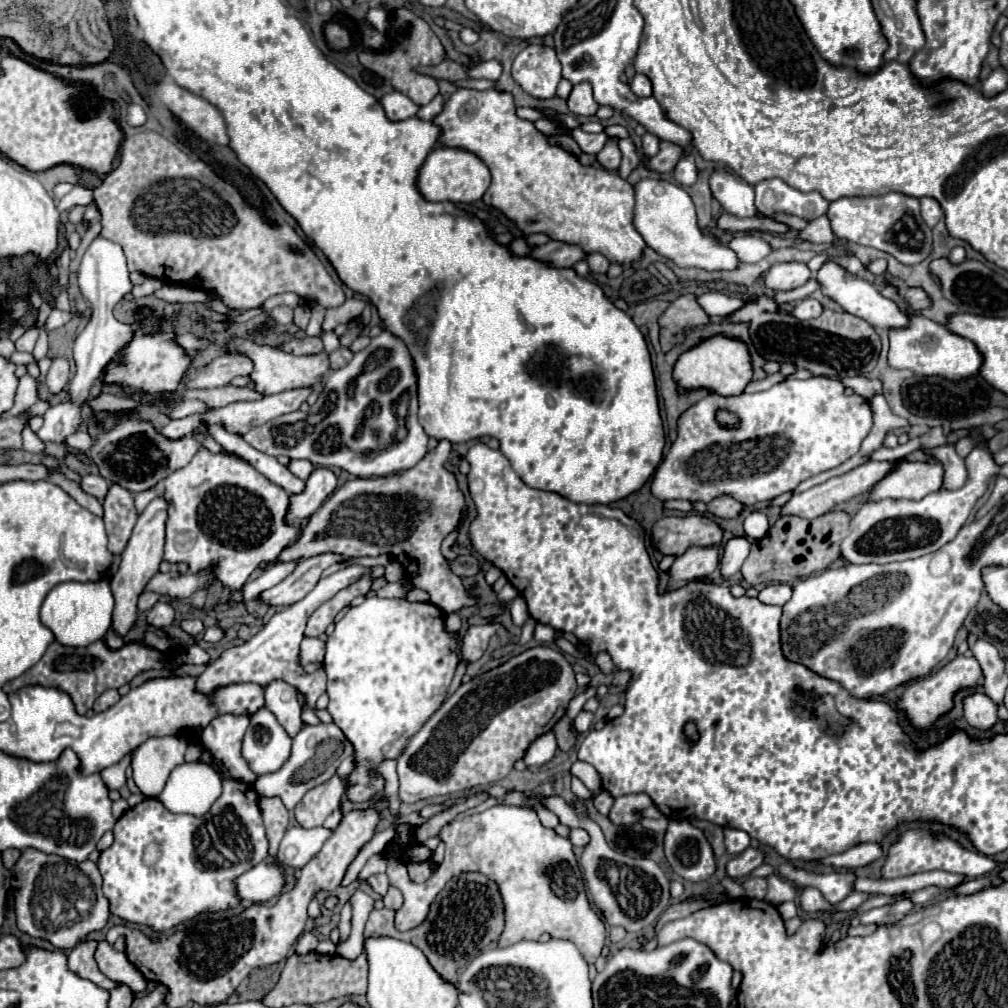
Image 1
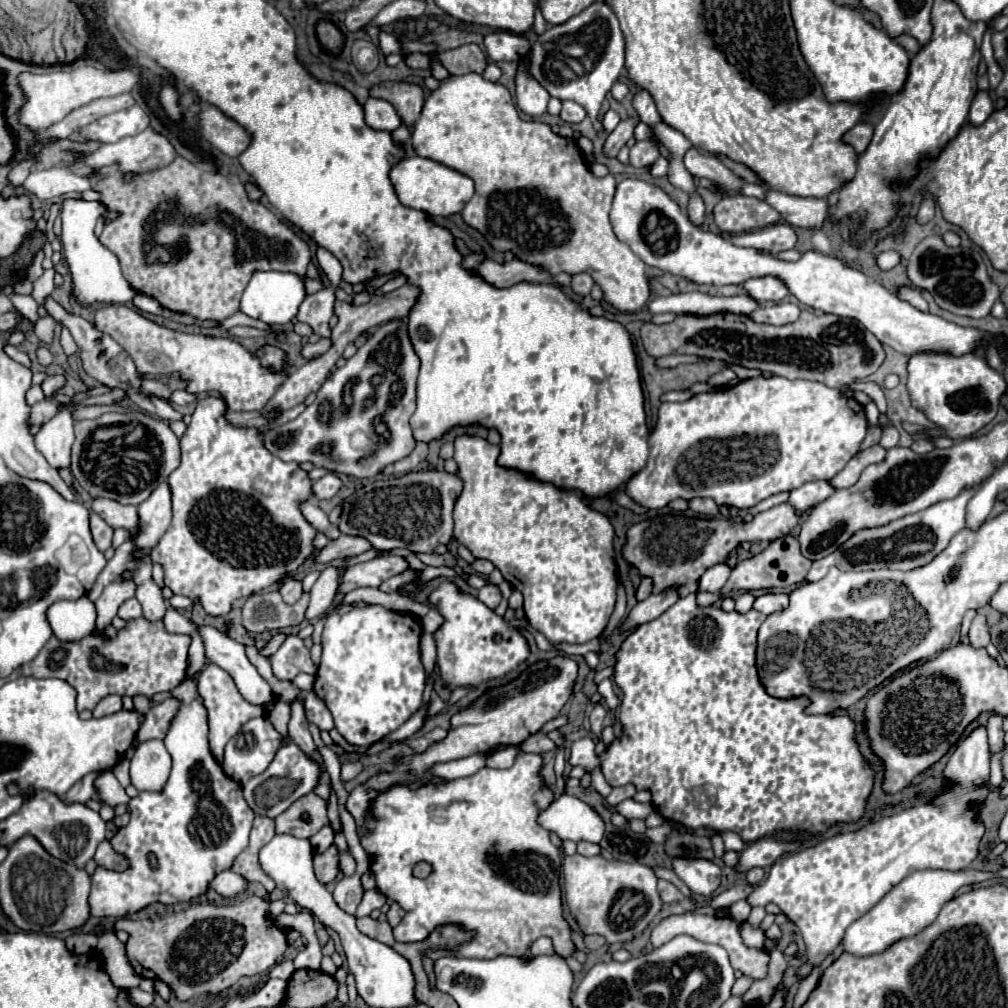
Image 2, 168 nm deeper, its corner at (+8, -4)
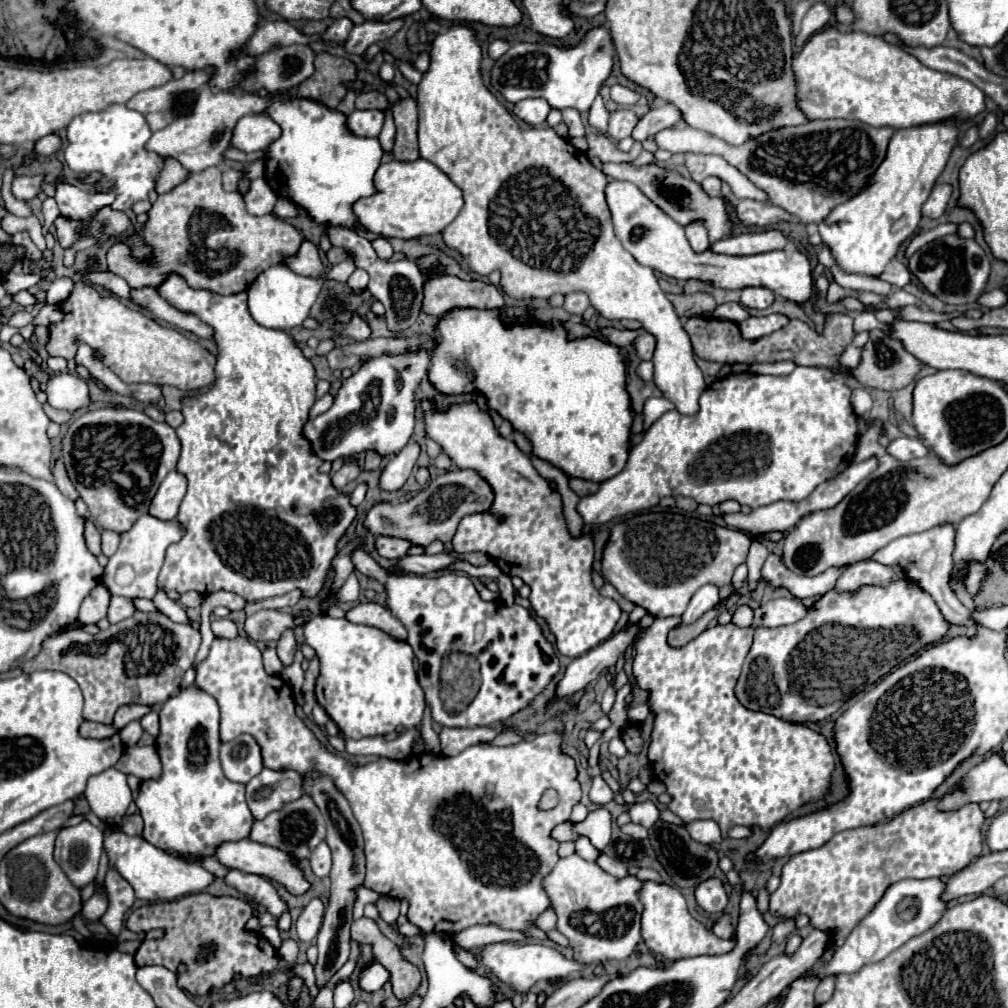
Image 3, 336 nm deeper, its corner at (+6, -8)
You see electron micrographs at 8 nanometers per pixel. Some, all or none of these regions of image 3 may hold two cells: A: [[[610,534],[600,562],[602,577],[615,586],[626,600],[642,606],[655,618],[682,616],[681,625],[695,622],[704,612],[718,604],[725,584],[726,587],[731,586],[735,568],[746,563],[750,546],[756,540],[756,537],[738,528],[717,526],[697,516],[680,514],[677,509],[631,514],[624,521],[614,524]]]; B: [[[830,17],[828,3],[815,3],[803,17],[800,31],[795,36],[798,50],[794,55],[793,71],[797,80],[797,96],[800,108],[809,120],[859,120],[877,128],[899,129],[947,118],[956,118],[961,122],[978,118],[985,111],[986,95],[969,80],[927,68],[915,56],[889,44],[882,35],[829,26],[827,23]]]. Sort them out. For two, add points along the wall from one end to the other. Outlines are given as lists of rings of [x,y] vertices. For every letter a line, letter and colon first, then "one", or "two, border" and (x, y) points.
A: two, border (721, 590), (714, 583), (705, 583), (692, 595), (682, 615)
B: two, border (826, 26), (815, 31), (798, 49)

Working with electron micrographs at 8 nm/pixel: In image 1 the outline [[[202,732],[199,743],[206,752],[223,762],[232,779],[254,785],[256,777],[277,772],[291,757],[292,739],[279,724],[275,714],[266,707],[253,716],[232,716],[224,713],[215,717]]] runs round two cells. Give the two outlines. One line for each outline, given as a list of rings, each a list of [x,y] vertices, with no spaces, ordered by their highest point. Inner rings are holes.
[[[266,707],[250,717],[243,737],[242,755],[258,776],[277,772],[291,757],[292,739]]]
[[[224,713],[215,717],[202,732],[199,743],[206,752],[223,762],[232,779],[254,785],[256,774],[249,769],[242,755],[243,737],[250,724],[249,716]]]

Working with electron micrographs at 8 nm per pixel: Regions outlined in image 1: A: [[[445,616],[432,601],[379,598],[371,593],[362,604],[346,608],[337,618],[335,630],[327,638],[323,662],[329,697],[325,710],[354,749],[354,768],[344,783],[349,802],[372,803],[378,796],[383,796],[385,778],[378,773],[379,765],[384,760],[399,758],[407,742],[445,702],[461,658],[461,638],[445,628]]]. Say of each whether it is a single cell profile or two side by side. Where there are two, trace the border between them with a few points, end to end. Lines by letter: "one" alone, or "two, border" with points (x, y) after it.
A: one

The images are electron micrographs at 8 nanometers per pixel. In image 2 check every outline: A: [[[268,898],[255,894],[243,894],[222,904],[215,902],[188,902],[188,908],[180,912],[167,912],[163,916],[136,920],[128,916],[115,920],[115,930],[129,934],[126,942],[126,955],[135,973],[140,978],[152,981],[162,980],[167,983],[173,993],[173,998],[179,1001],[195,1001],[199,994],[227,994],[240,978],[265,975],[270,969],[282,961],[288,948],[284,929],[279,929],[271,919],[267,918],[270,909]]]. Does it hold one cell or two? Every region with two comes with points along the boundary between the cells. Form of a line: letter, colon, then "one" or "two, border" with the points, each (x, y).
A: one

